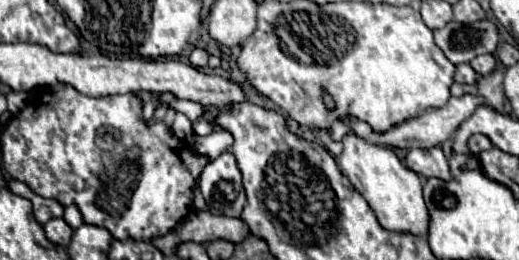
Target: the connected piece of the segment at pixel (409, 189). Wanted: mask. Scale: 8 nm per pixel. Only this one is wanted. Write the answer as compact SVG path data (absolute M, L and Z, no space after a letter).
M346 135L342 143L344 151L338 157L338 165L342 173L350 179L350 183L368 201L368 205L378 217L378 223L394 233L412 233L418 237L428 237L428 209L424 205L420 177L412 169L408 169L394 155L394 151L382 145L370 145L356 135Z

